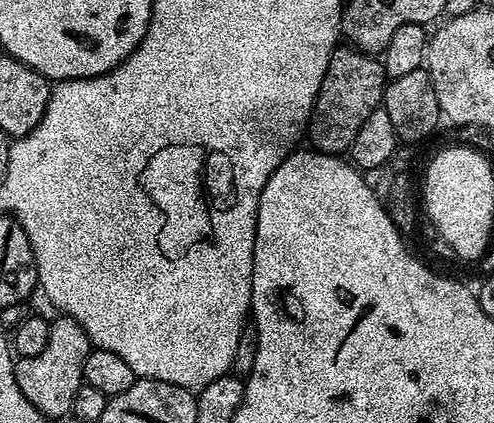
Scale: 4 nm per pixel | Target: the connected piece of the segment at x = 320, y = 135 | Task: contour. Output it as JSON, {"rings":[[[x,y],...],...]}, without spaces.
{"rings":[[[342,45],[335,50],[328,61],[328,69],[324,73],[324,81],[320,85],[320,93],[316,97],[314,112],[310,114],[308,124],[309,146],[325,155],[341,156],[349,152],[352,141],[356,141],[356,133],[364,120],[376,108],[382,106],[382,92],[387,85],[385,71],[381,62],[365,51],[357,50],[349,45]]]}

